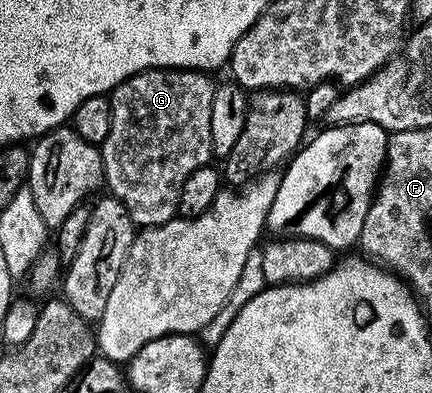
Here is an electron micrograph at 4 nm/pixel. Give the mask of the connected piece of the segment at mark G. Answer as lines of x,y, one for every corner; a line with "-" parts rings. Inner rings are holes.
153,69
150,71
140,71
136,75
132,75
126,81
122,81
110,93
112,100
112,120
110,121
110,133
106,133
106,141
99,144
100,159
104,162
102,172
103,182
108,182
111,198
122,201
122,205
126,205
128,216
132,218
137,228
147,229
150,227
161,227
163,223
177,218
179,209
179,195
183,187
183,183
196,169
202,169
209,166
213,162
214,156
211,147
211,129
210,119
211,110
214,104
217,84
212,83
213,76
211,74
197,71
195,69

